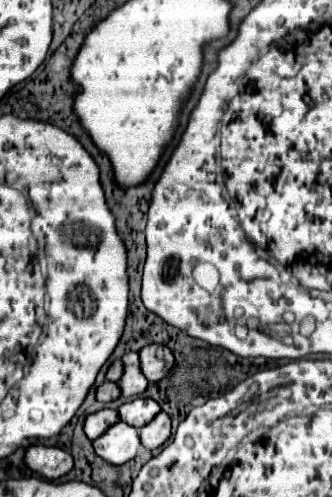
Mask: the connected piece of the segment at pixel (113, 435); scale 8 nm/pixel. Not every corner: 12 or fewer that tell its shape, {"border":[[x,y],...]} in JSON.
{"border":[[122,421],[94,441],[112,465],[134,459],[138,431]]}

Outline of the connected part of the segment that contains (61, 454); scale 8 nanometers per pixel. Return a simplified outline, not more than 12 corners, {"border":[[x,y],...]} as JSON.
{"border":[[28,445],[24,463],[44,479],[58,479],[74,465],[68,451]]}

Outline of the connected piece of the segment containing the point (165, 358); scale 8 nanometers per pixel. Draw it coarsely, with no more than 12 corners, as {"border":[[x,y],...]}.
{"border":[[166,345],[140,349],[140,369],[158,383],[174,365]]}

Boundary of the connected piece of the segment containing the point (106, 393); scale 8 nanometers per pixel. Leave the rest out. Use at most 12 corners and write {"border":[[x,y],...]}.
{"border":[[104,381],[96,389],[96,399],[102,403],[120,397],[118,383]]}

